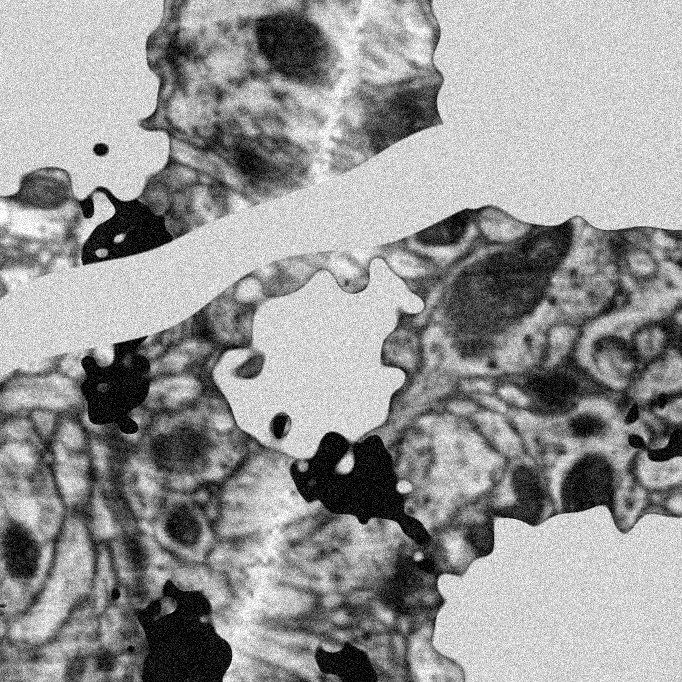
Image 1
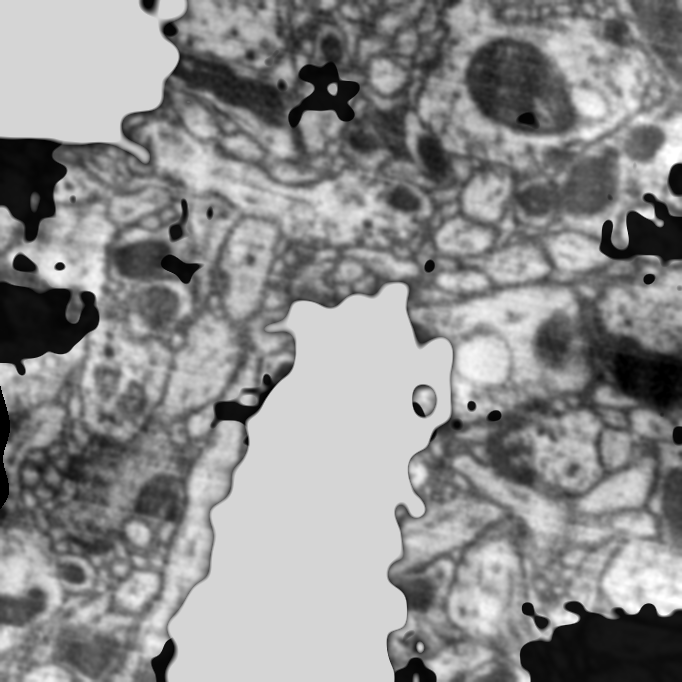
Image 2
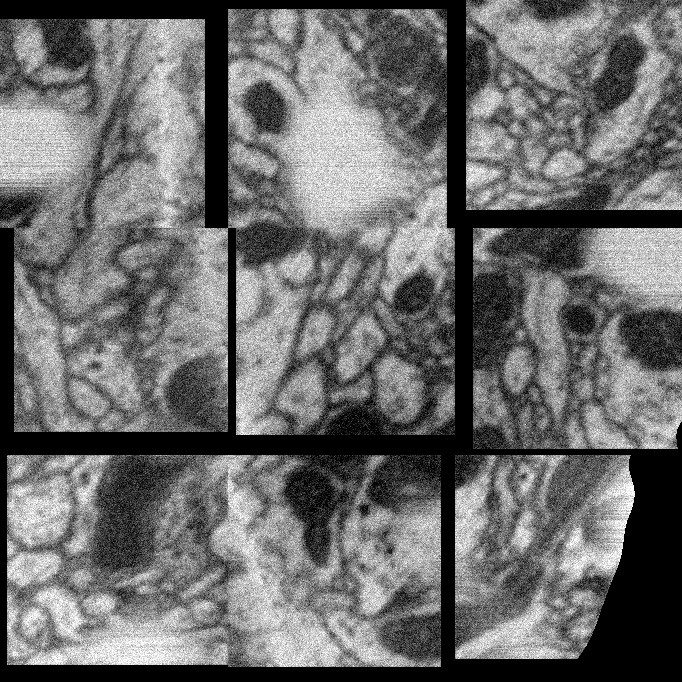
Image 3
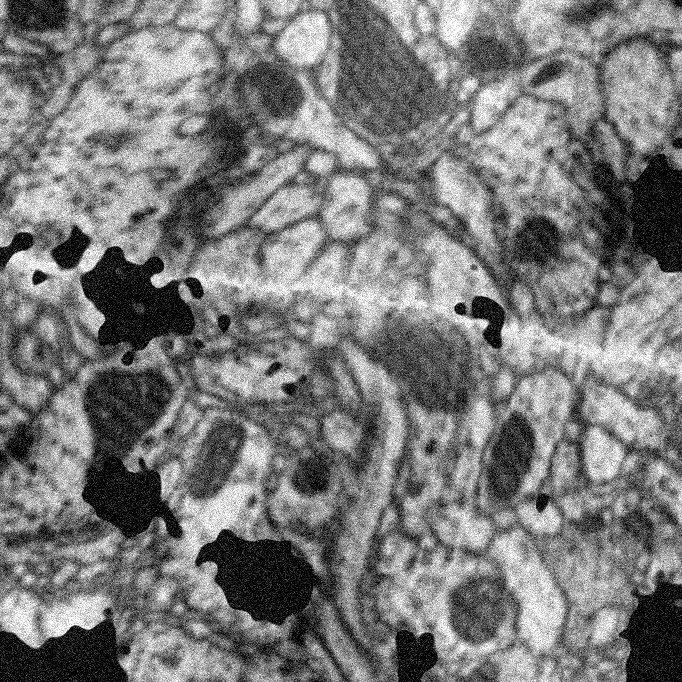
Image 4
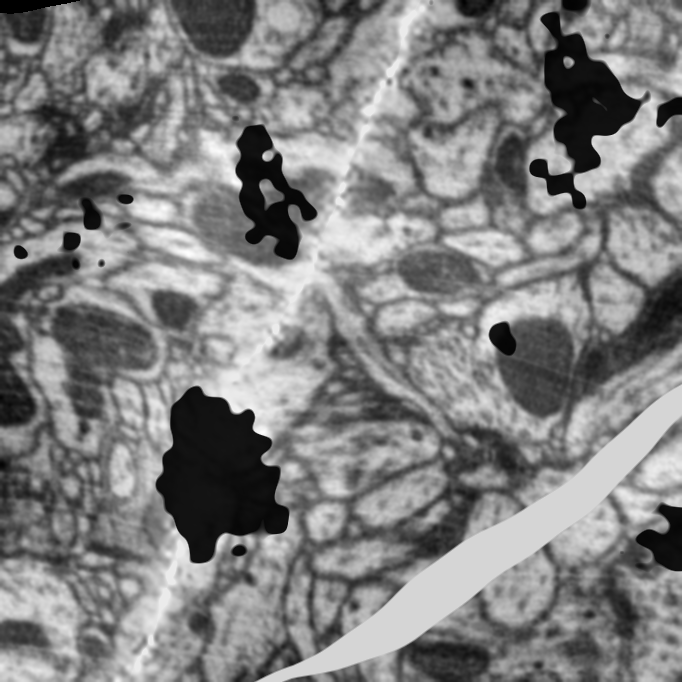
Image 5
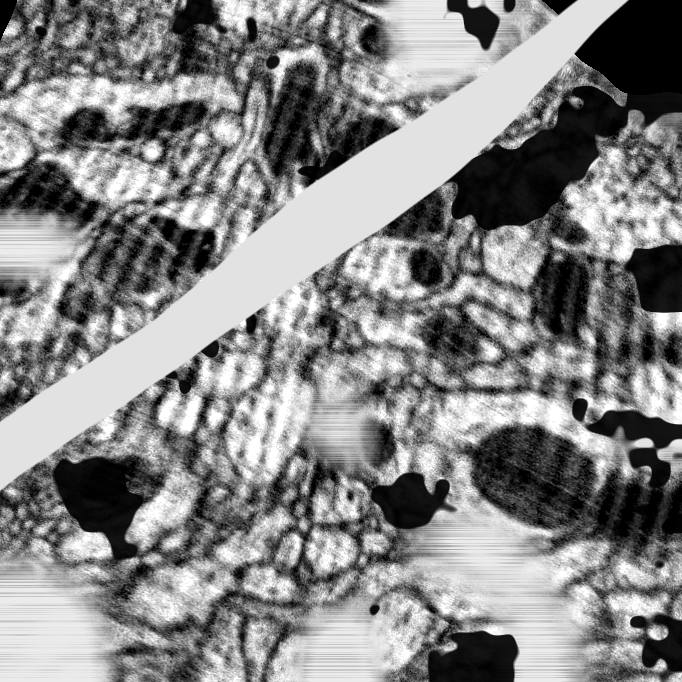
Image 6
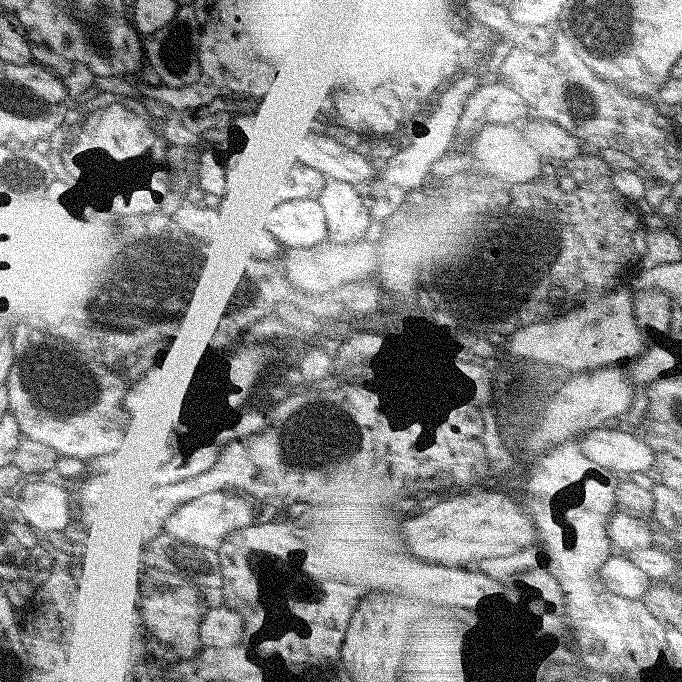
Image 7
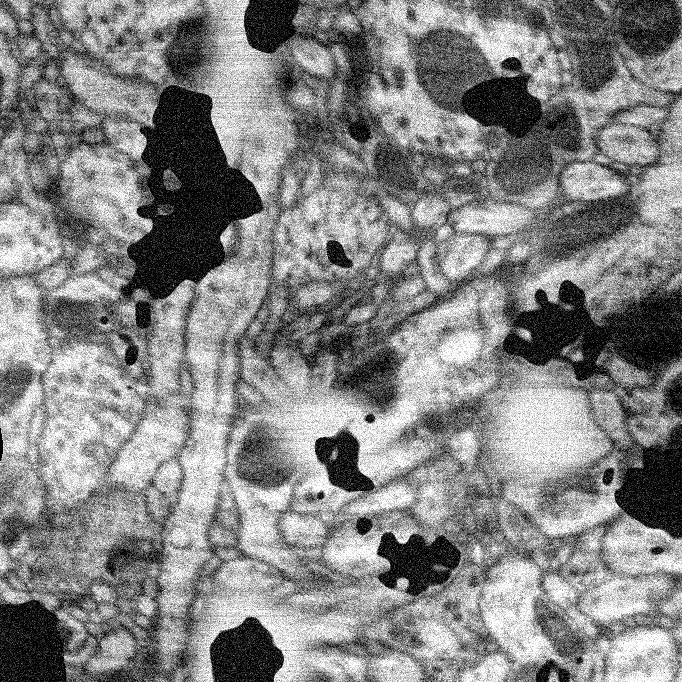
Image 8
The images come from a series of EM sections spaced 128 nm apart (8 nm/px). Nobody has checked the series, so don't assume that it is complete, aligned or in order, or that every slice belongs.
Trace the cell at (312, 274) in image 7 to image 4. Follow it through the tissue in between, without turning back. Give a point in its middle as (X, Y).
(347, 205)

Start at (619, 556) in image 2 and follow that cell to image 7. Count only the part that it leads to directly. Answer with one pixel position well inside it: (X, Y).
(474, 526)

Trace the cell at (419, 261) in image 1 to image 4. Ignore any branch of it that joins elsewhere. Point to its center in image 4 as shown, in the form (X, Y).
(243, 199)

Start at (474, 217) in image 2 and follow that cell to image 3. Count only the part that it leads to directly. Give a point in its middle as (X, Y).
(401, 393)

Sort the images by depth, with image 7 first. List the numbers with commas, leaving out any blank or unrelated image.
7, 4, 1, 8, 2, 3, 6, 5

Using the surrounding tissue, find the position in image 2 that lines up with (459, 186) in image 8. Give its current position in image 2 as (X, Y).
(508, 203)

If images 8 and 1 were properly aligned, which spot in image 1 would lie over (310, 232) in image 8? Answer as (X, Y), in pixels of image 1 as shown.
(176, 212)

